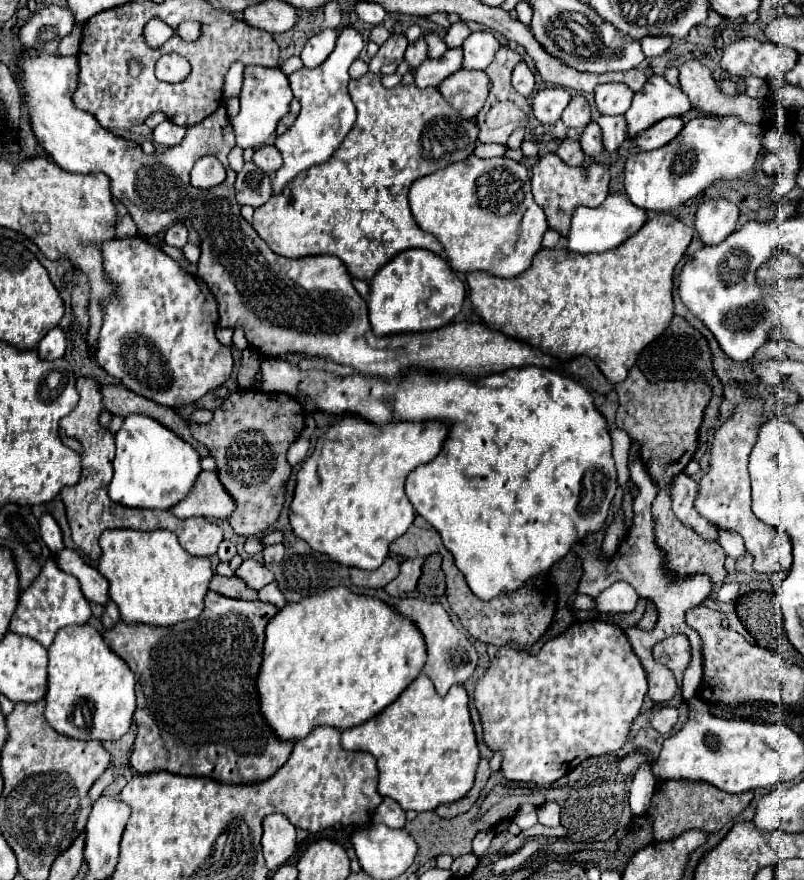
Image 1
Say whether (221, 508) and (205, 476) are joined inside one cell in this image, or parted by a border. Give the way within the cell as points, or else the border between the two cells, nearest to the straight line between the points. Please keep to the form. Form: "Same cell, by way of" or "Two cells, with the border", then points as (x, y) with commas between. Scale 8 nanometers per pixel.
Same cell, by way of (210, 492)

